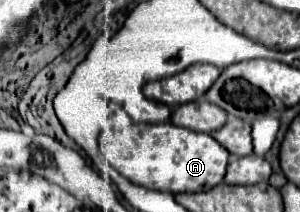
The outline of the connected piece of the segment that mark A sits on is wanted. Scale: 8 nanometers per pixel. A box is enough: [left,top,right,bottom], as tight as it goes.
[98,114,228,194]

